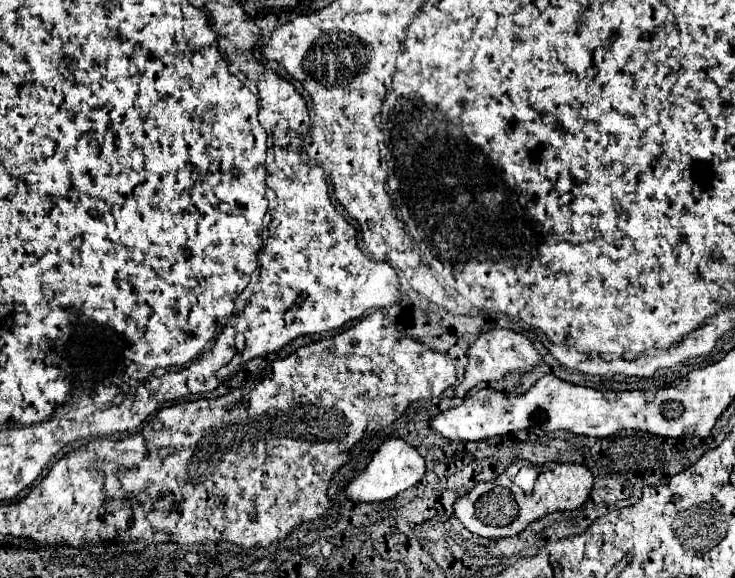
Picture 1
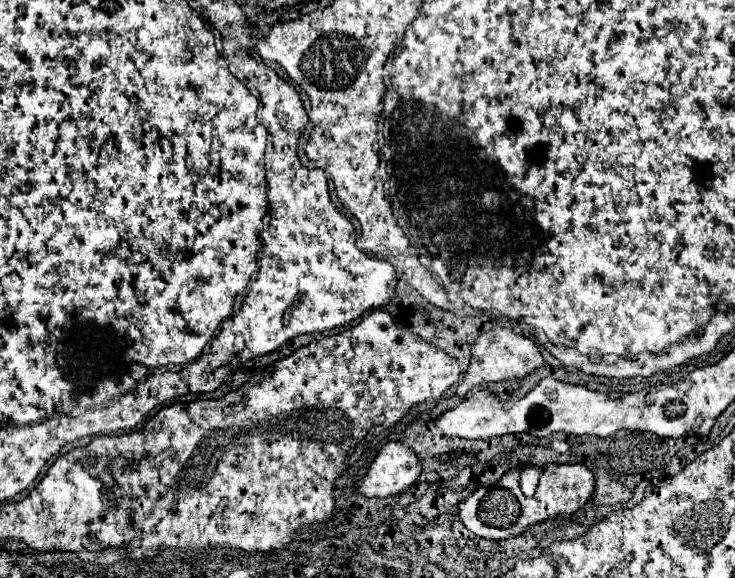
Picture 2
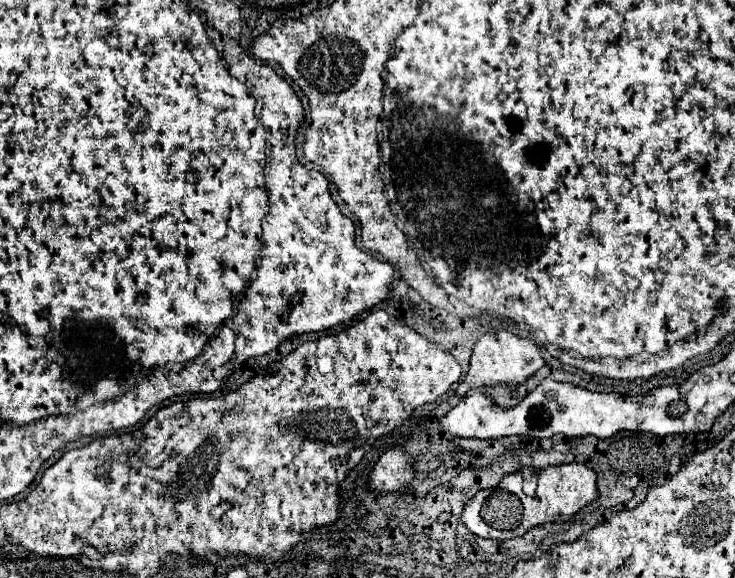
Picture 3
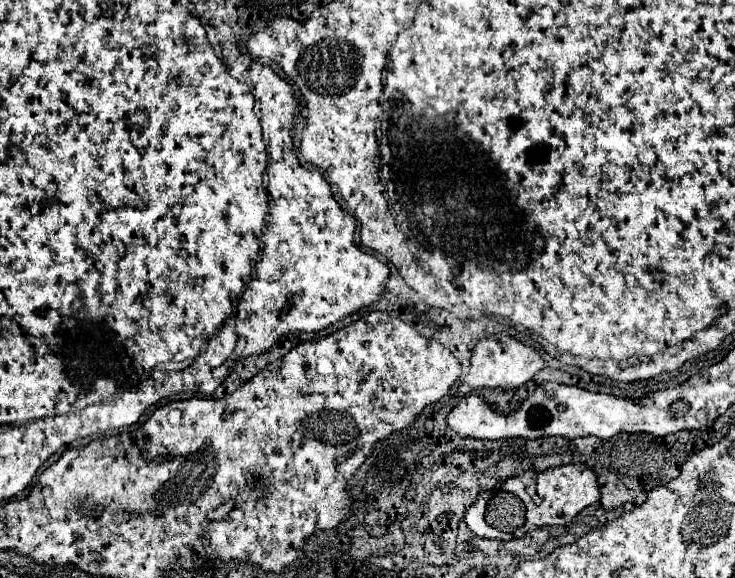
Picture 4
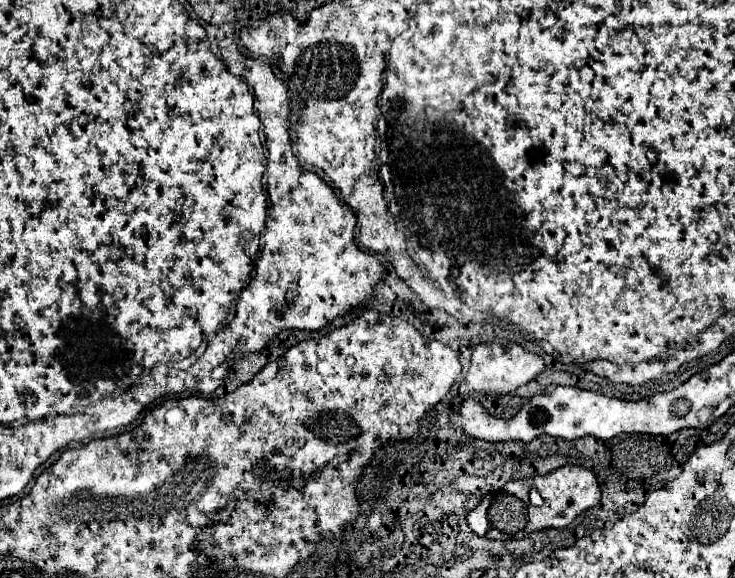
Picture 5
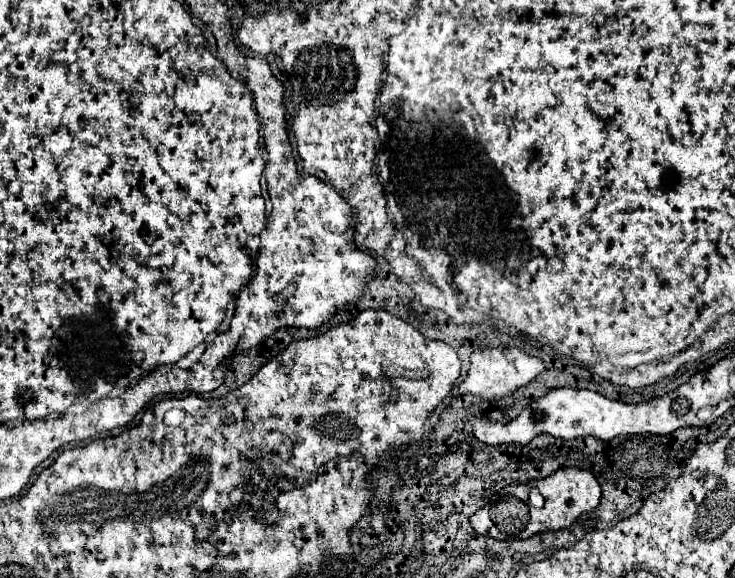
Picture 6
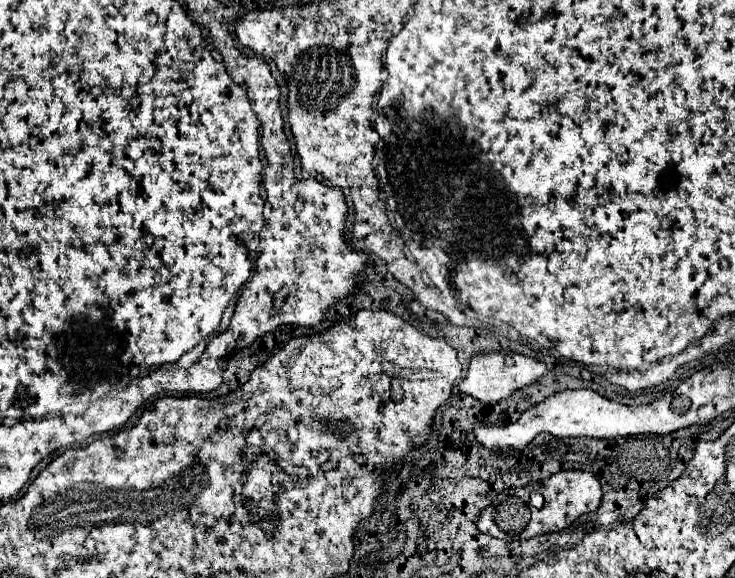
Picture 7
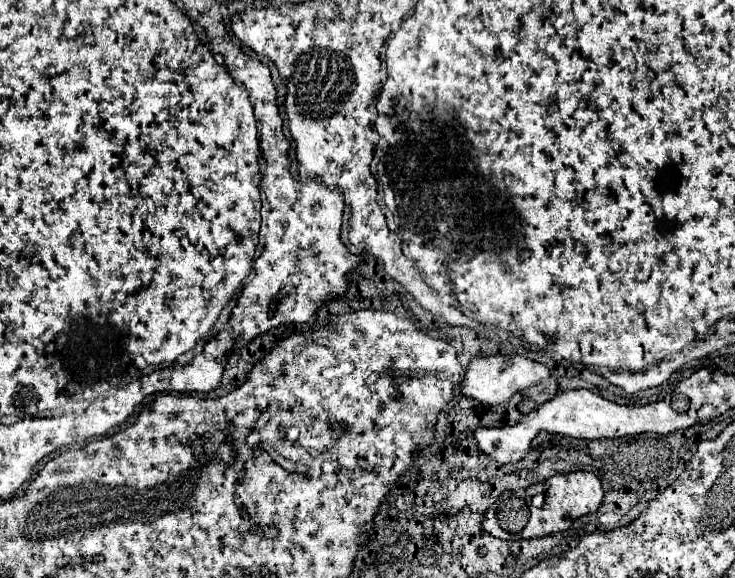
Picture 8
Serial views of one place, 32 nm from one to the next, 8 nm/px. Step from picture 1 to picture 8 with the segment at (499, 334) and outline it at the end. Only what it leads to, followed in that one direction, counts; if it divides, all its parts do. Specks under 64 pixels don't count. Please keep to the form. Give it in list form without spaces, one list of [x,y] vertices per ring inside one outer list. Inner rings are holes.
[[[502,354],[486,356],[486,358],[480,356],[480,358],[474,358],[468,366],[466,380],[462,382],[462,394],[478,400],[482,404],[498,406],[502,402],[508,402],[512,398],[512,394],[516,394],[516,392],[520,392],[528,386],[540,384],[548,378],[550,378],[548,366],[536,364],[536,362],[532,362],[528,358],[522,358],[522,356],[502,356]]]

